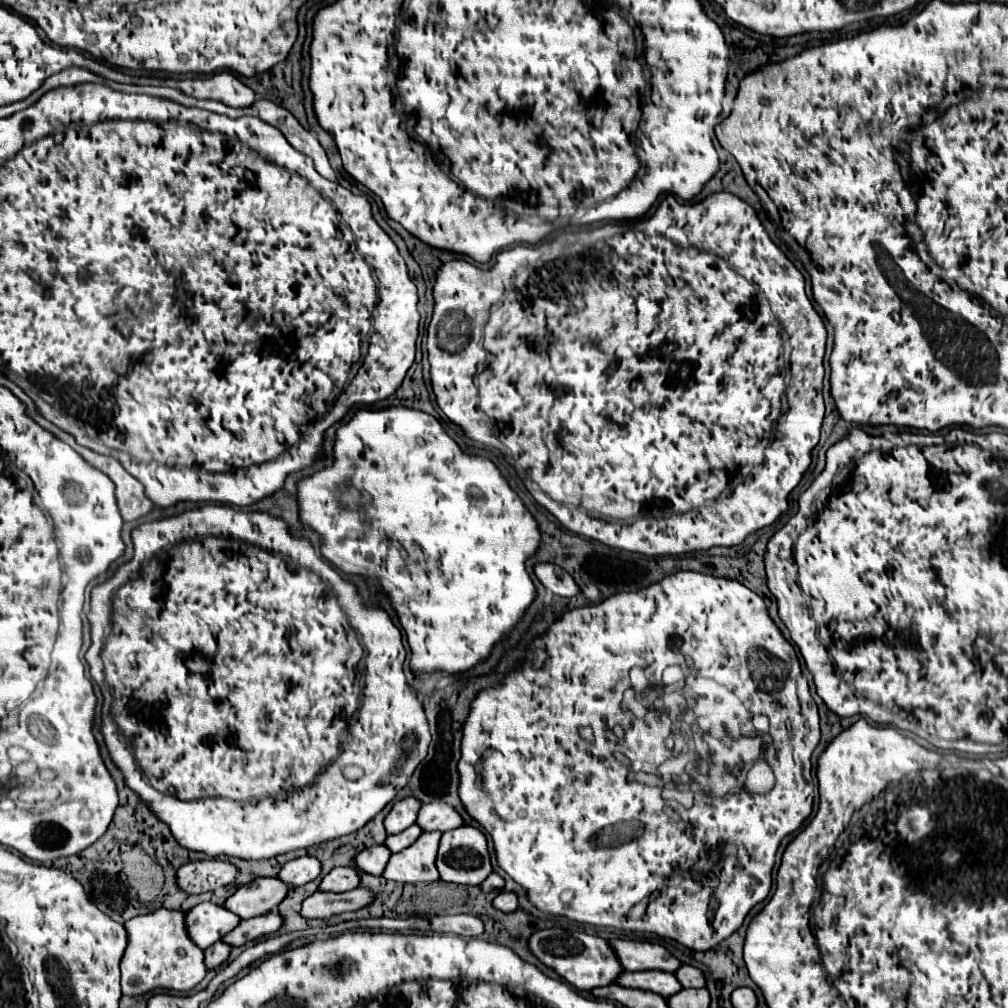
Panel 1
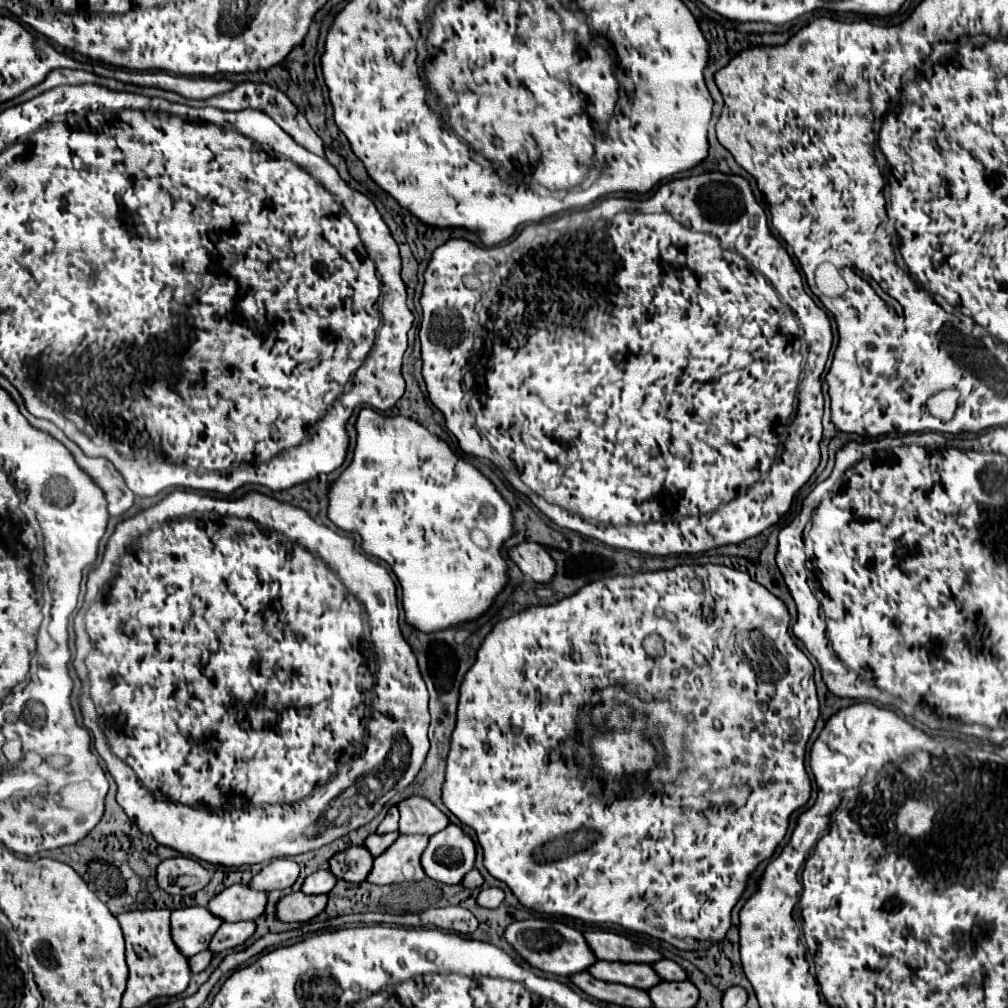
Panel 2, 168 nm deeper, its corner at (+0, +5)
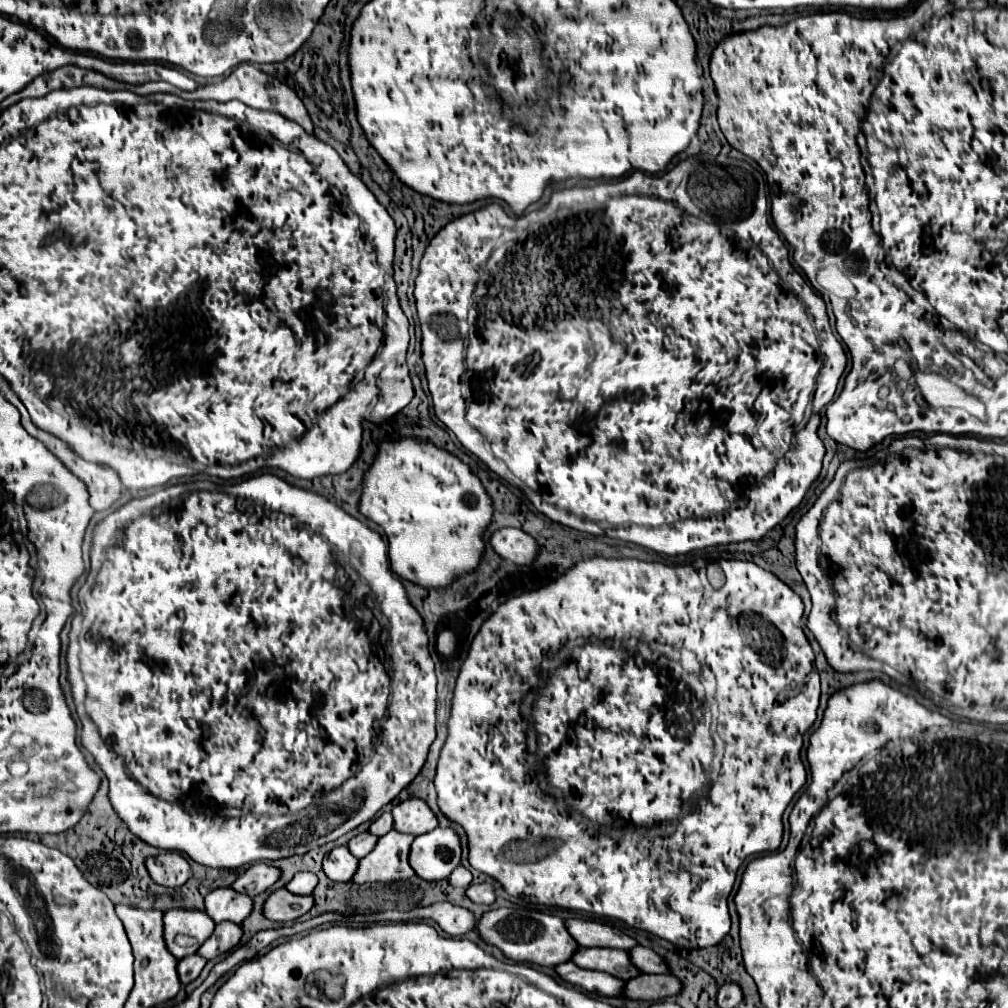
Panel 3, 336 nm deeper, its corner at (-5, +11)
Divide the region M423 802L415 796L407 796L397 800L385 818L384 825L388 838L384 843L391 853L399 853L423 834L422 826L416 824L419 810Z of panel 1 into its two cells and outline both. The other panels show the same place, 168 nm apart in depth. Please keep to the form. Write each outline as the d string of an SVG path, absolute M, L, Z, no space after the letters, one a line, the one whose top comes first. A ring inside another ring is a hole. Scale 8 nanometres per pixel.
M407 796L397 800L384 821L387 835L399 834L412 824L416 824L422 805L423 802L415 796Z
M412 824L406 830L399 832L399 834L388 835L384 845L391 849L391 853L399 853L414 844L417 838L423 834L423 831L422 826Z

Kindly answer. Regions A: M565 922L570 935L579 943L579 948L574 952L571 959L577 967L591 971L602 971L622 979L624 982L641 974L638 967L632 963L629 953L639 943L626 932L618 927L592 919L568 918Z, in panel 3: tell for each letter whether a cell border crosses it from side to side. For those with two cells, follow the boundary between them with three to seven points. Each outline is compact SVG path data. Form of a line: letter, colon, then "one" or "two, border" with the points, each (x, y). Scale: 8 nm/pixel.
A: two, border (579, 946), (608, 947), (628, 952)

